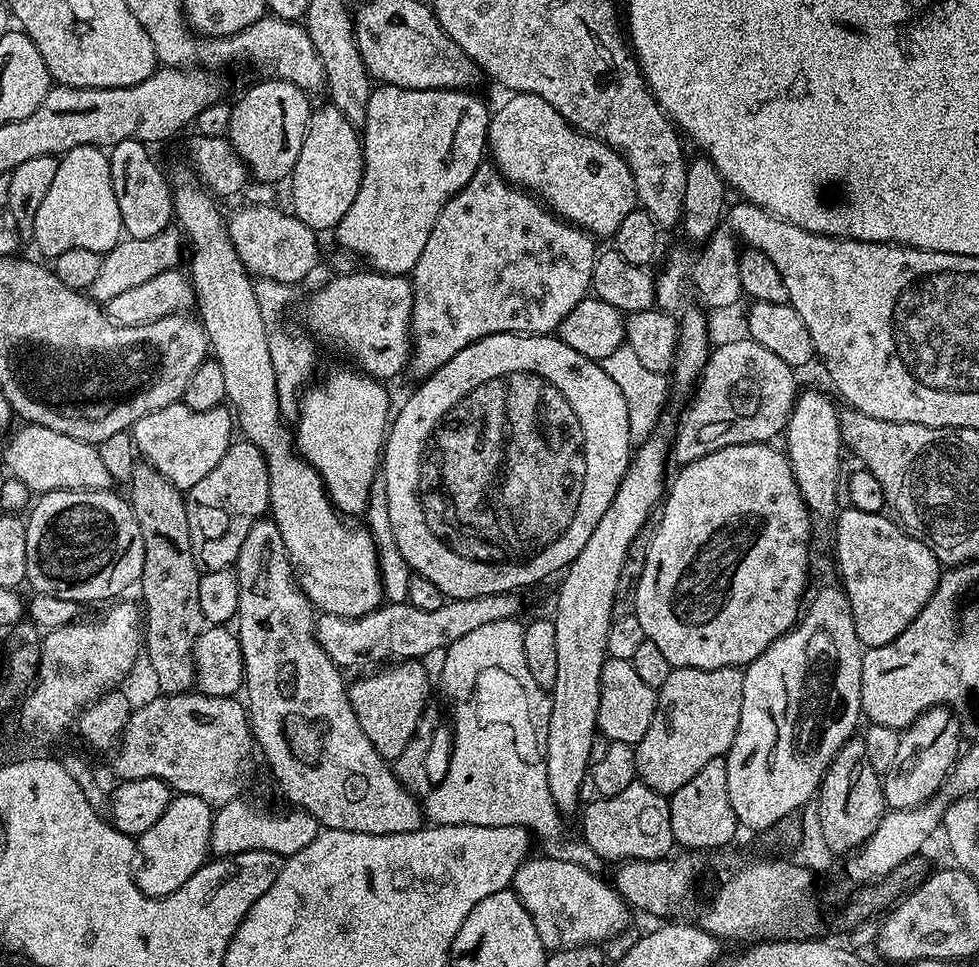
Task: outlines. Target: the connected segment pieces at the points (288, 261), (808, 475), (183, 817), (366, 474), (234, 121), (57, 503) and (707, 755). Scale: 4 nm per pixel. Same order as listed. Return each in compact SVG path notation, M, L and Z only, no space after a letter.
M245 203L244 208L237 210L233 216L227 217L228 237L234 246L234 250L240 255L245 269L253 277L262 280L277 280L283 284L299 285L299 280L304 280L316 268L320 260L320 244L316 241L317 233L310 226L306 226L291 211L276 208L275 203L250 204Z
M801 391L792 408L792 416L788 420L787 436L786 455L789 462L792 463L792 473L796 479L796 485L804 496L809 513L816 518L828 515L831 517L837 511L836 491L839 488L841 491L842 488L842 472L840 476L842 441L837 408L835 409L820 392Z
M173 795L166 814L138 838L138 867L136 884L147 896L165 897L178 889L194 875L210 856L210 830L213 805L197 796Z
M355 367L336 368L324 380L321 388L309 387L299 397L299 416L294 420L294 443L296 451L304 457L306 463L315 468L322 478L324 489L337 512L348 518L364 514L370 498L371 486L378 479L378 469L382 464L384 441L390 427L390 416L387 416L388 392L387 387L380 386L375 392L371 383L365 382L363 372Z
M269 78L246 89L244 97L232 104L226 139L248 167L253 181L275 185L276 180L291 177L308 129L308 100L309 93L290 81Z
M58 490L43 493L31 505L26 516L26 574L27 583L33 584L37 593L45 592L54 598L77 602L111 601L116 598L111 596L126 591L131 584L133 587L139 581L144 561L142 530L138 526L131 503L123 495L115 496L114 493L112 490Z
M673 668L670 678L666 678L664 685L657 691L656 713L654 714L654 722L650 722L650 730L646 730L644 737L634 745L636 751L636 775L639 783L650 786L650 790L660 792L663 796L671 797L672 793L682 790L682 786L686 786L686 782L690 782L690 778L694 778L694 774L698 774L698 770L702 770L702 766L706 766L706 762L714 762L715 760L727 757L730 746L738 734L738 722L742 718L743 681L744 674L739 668L715 668L714 670Z

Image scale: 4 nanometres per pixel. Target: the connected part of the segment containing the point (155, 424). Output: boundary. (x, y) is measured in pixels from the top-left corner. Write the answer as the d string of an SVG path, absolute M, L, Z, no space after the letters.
M177 402L143 416L134 425L134 439L139 455L147 463L153 464L176 488L187 490L202 482L202 478L222 462L222 454L226 454L234 442L232 428L234 432L234 416L227 407L199 412Z

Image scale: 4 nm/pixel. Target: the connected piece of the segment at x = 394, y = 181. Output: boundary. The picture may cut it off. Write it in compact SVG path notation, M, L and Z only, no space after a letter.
M373 87L362 129L362 182L350 210L334 229L339 247L359 256L371 271L408 276L446 202L480 168L486 156L490 108L471 94L450 88Z

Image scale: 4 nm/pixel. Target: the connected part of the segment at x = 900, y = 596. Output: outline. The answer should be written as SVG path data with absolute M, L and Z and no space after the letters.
M851 506L845 509L835 517L839 583L848 597L854 630L861 645L865 649L886 646L886 642L894 642L894 638L910 626L922 606L930 602L942 575L942 565L930 546L908 535L891 515L866 514L866 510Z

